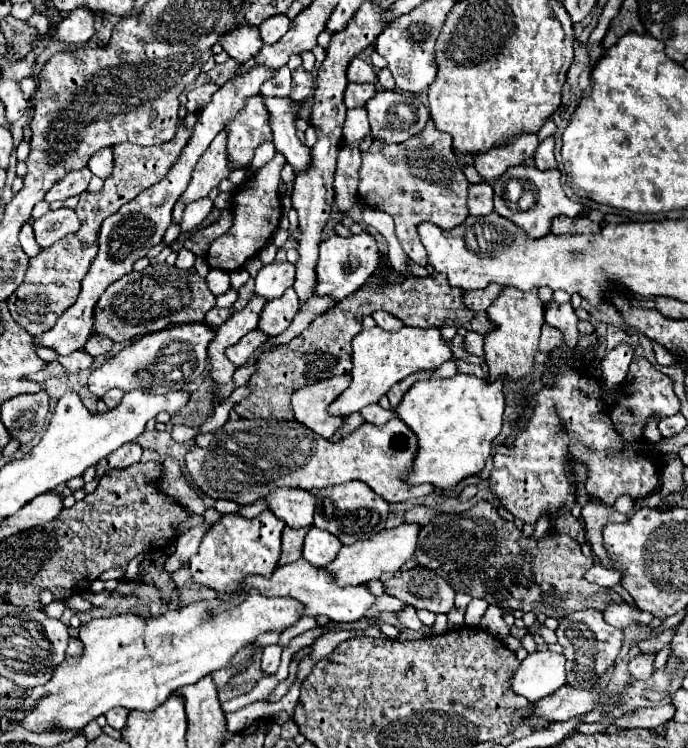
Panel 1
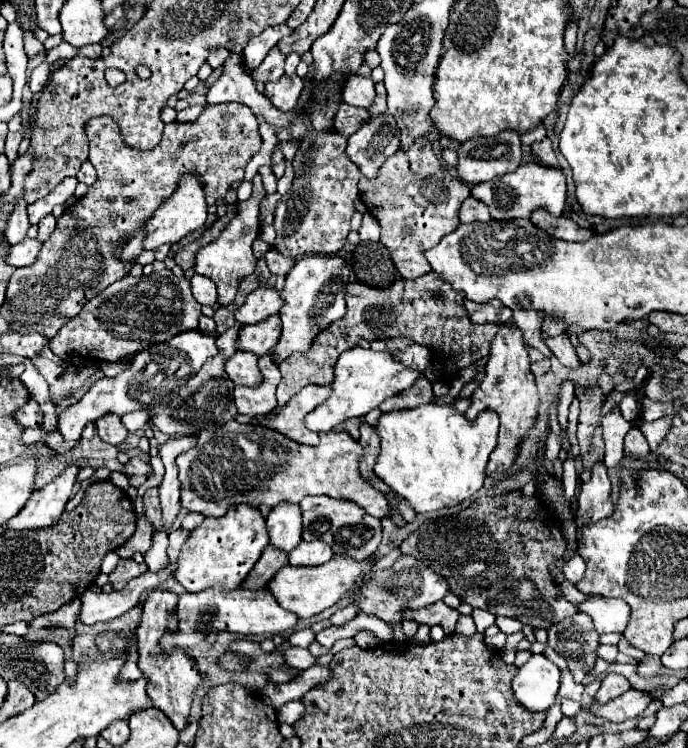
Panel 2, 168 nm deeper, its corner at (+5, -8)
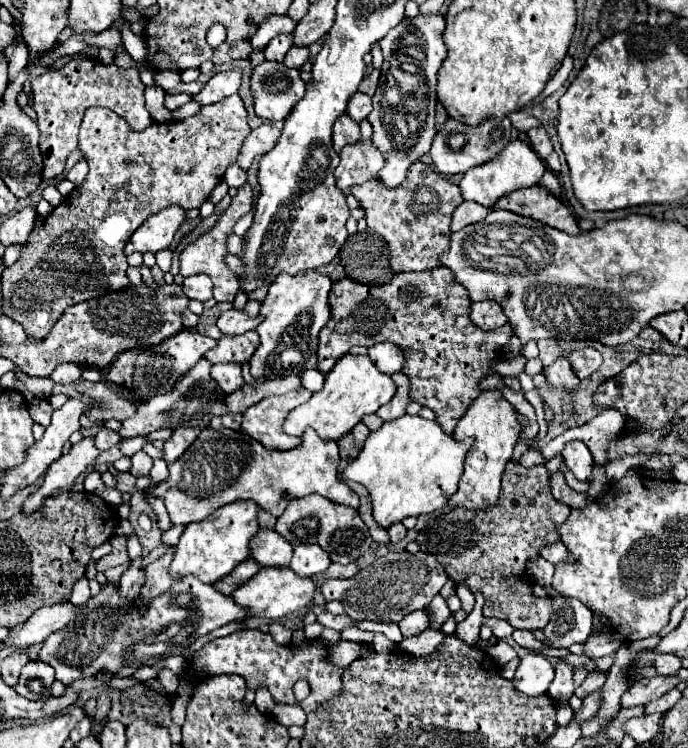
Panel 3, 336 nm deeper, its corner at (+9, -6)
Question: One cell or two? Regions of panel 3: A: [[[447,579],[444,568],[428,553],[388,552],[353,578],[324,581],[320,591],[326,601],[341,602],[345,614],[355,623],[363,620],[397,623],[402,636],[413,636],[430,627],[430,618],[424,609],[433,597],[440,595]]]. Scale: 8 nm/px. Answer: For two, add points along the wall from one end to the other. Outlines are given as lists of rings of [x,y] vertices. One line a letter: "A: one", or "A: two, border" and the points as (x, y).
A: two, border (423, 609), (410, 611), (398, 623)

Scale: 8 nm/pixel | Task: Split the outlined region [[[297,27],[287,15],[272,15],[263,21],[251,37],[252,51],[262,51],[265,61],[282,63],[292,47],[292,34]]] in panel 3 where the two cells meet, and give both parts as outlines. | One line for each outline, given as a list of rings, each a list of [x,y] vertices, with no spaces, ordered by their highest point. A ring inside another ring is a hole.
[[[272,15],[263,21],[257,32],[251,37],[252,51],[262,51],[279,35],[292,35],[297,27],[287,15]]]
[[[279,35],[271,40],[270,44],[267,44],[262,53],[265,57],[265,61],[282,63],[287,51],[292,47],[292,35]]]

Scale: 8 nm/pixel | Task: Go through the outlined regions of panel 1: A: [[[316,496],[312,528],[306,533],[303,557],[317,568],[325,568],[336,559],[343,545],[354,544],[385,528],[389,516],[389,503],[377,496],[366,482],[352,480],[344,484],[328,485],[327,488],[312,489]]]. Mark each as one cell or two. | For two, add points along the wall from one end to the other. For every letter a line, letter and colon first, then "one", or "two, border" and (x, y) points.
A: two, border (313, 525), (331, 532), (343, 544)

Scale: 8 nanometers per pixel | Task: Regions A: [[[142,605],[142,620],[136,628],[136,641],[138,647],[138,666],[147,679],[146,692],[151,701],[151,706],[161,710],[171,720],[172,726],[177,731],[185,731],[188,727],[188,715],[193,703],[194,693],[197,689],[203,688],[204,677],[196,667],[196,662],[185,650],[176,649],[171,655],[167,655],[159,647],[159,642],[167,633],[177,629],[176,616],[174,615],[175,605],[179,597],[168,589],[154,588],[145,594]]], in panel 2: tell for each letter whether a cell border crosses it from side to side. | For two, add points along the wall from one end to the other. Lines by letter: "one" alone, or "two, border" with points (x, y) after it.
A: one

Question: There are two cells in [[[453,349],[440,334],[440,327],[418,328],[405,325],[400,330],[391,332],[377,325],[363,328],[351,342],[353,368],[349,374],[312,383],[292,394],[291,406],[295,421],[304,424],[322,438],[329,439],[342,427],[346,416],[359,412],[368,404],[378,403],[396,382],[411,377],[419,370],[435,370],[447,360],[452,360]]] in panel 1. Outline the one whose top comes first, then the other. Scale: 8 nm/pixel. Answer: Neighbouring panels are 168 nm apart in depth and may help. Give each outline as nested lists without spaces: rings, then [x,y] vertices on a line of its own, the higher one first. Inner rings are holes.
[[[377,325],[361,329],[351,342],[353,368],[349,373],[352,382],[349,382],[348,388],[330,404],[329,413],[346,417],[359,412],[368,404],[378,403],[396,382],[411,377],[419,370],[435,370],[447,360],[452,360],[453,349],[440,334],[440,327],[418,328],[405,325],[400,330],[391,332]]]
[[[350,373],[333,376],[296,390],[291,397],[295,421],[304,424],[322,438],[332,437],[342,427],[345,417],[331,415],[328,408],[348,388],[349,382],[352,382]]]

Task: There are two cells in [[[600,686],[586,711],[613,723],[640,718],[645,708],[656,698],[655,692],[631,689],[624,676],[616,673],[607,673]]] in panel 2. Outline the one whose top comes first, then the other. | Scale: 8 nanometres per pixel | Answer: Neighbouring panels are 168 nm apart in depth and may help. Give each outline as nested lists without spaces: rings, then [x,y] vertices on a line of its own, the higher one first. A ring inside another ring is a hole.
[[[607,673],[607,675],[601,680],[600,686],[601,688],[597,690],[594,699],[594,702],[600,705],[607,704],[610,700],[619,698],[621,694],[631,689],[629,682],[624,678],[624,676],[620,676],[616,673]]]
[[[629,689],[619,698],[610,700],[607,704],[600,705],[591,701],[586,711],[600,719],[620,723],[627,719],[640,718],[645,708],[649,706],[649,703],[655,701],[655,698],[655,692]]]

